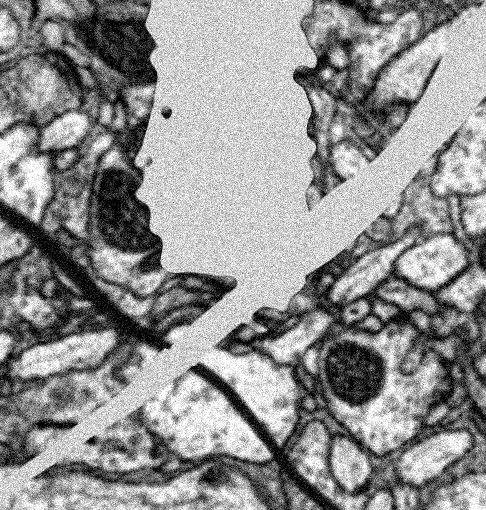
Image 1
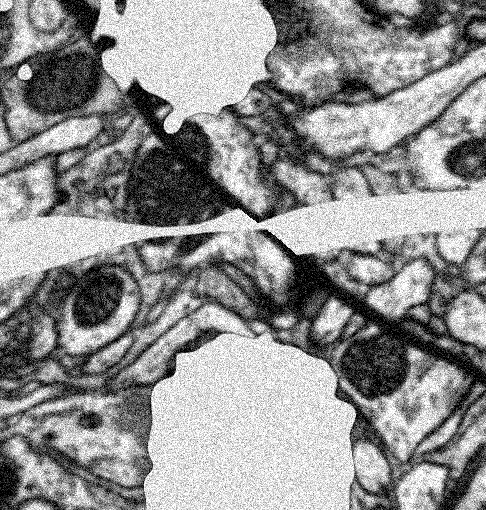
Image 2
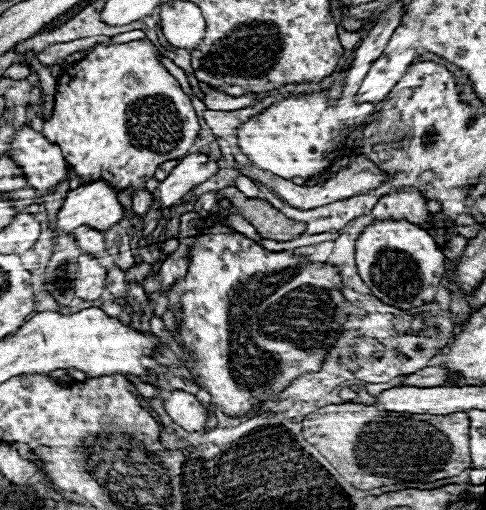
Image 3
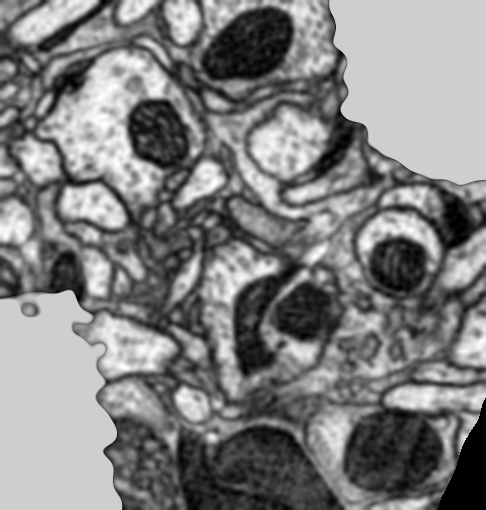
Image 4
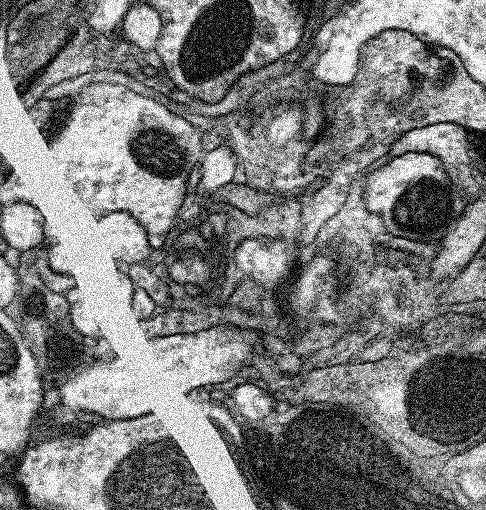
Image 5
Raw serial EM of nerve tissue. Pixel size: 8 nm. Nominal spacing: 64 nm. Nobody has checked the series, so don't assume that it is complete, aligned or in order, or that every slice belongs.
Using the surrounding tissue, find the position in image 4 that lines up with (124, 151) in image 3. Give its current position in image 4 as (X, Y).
(124, 154)

